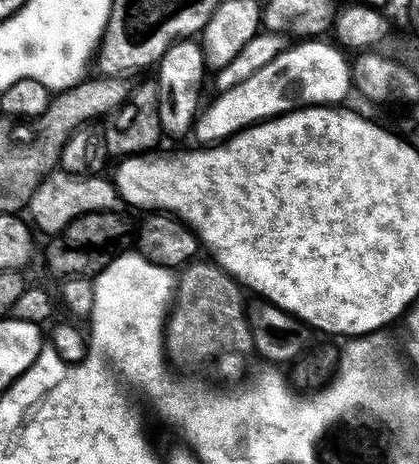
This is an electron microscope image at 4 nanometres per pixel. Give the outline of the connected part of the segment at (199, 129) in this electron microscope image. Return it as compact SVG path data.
M311 39L299 43L296 49L288 48L247 82L224 92L219 97L220 101L213 102L211 106L208 104L195 122L193 137L199 140L196 142L200 146L211 147L242 133L244 129L250 129L252 125L282 117L296 109L342 106L343 100L353 93L352 66L334 44L323 43L322 40Z

